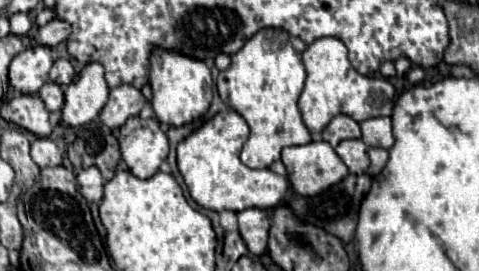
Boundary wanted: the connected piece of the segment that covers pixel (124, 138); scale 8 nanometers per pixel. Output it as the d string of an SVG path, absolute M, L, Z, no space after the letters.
M128 119L118 141L122 159L138 179L150 179L168 157L168 137L156 119Z

